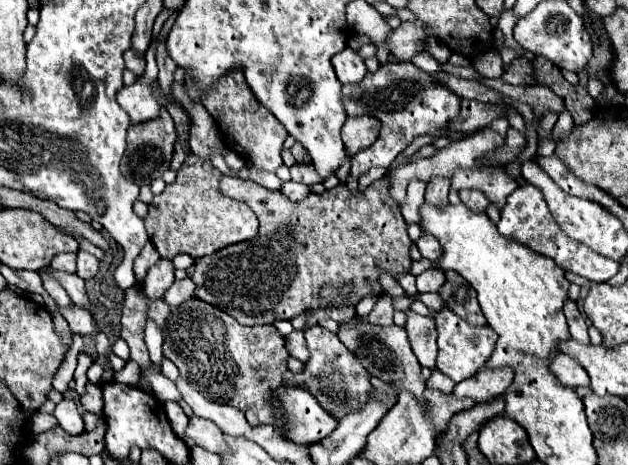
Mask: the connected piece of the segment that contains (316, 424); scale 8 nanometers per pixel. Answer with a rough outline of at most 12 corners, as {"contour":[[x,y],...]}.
{"contour":[[279,387],[273,399],[287,417],[283,433],[313,445],[339,421],[301,387]]}

